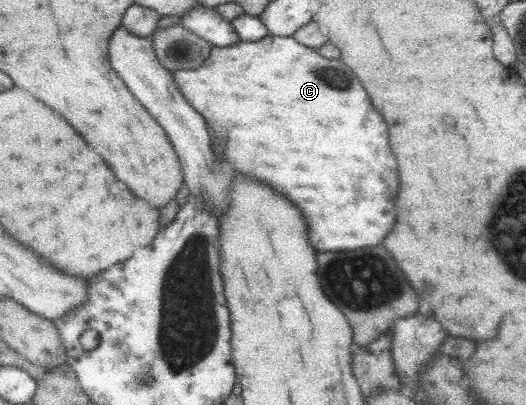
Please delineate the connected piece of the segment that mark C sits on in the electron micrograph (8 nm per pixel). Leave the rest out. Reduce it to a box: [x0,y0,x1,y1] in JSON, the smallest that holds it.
[170,34,398,251]

